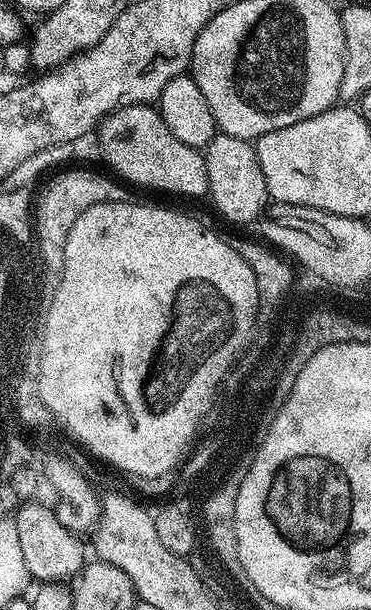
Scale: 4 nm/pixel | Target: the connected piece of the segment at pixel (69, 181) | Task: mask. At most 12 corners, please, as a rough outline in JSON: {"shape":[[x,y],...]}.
{"shape":[[59,169],[32,206],[50,266],[64,262],[72,224],[88,208],[129,202],[94,170]]}

